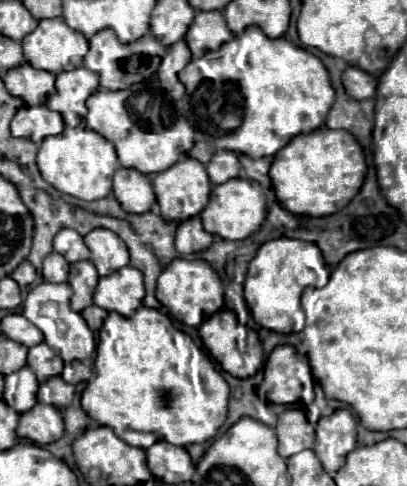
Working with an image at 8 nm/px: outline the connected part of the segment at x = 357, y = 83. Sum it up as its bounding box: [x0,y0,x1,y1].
[343,66,377,100]

